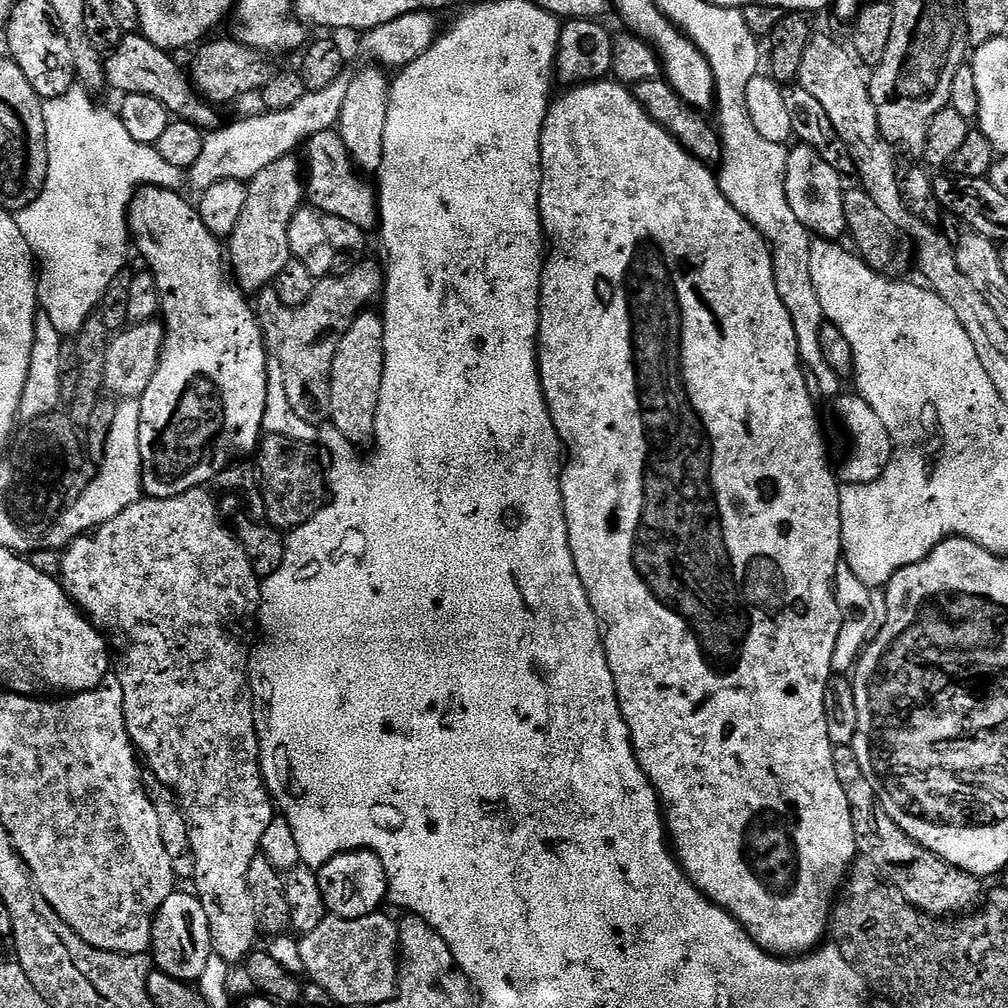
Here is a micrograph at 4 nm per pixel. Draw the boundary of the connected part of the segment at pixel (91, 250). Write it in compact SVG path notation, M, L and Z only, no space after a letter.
M73 86L69 92L62 94L58 98L47 101L43 105L44 125L48 135L48 173L44 179L44 186L40 193L26 206L21 212L15 213L16 225L18 230L22 230L22 238L32 247L33 257L38 261L38 279L36 282L36 294L38 297L38 308L44 313L46 318L54 324L54 330L64 338L75 338L84 331L84 324L93 315L92 311L101 307L104 296L108 292L108 287L114 282L116 276L125 271L124 263L128 260L128 248L130 252L130 233L128 231L128 205L132 202L132 197L143 187L154 187L181 191L186 182L183 169L171 166L166 162L155 145L143 144L137 140L130 140L130 130L122 123L119 115L115 111L111 112L108 108L103 108L100 104L95 104L80 86Z

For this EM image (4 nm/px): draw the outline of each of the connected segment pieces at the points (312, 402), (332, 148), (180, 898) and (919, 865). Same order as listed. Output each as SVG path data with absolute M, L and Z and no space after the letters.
M357 263L357 266L350 274L342 274L341 276L328 275L316 280L314 290L310 294L310 298L306 298L306 302L302 302L302 306L297 308L288 308L279 302L273 303L273 308L269 312L260 312L258 319L260 321L260 331L264 333L264 342L270 353L271 359L282 370L282 382L286 382L286 398L290 398L290 406L294 410L294 414L298 414L298 418L302 418L306 422L320 426L329 419L328 403L330 402L330 374L332 366L320 366L318 364L318 356L320 350L324 352L324 342L318 342L318 332L314 332L314 314L320 314L318 306L322 308L330 308L330 304L336 302L352 302L360 298L367 304L371 305L373 301L384 291L385 269L380 268L376 264Z
M339 131L314 134L307 143L306 200L315 211L350 222L356 228L375 229L378 224L378 192L367 184L365 177L354 167Z
M177 890L162 902L152 923L152 946L150 955L159 971L170 974L179 980L199 981L202 970L206 970L206 962L214 954L210 922L206 910L202 910L202 902L191 891Z
M916 845L916 860L912 860L912 852L900 852L900 860L904 860L904 864L900 864L900 868L904 868L904 872L892 872L892 875L886 879L888 883L895 886L902 895L908 892L906 899L910 901L915 908L920 909L921 912L927 912L928 915L933 918L948 918L951 917L948 916L951 912L960 912L956 914L971 913L973 909L981 903L981 881L977 879L977 877L971 876L969 872L961 872L960 869L955 868L953 864L947 864L942 858L938 858L930 850L923 848L922 845Z

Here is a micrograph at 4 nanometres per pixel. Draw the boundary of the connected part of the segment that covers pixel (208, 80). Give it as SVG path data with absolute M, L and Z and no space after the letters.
M237 39L212 40L201 43L195 49L196 61L192 64L191 83L194 91L201 101L213 106L220 104L232 104L251 92L259 93L271 82L274 75L274 68L265 53L241 44Z

